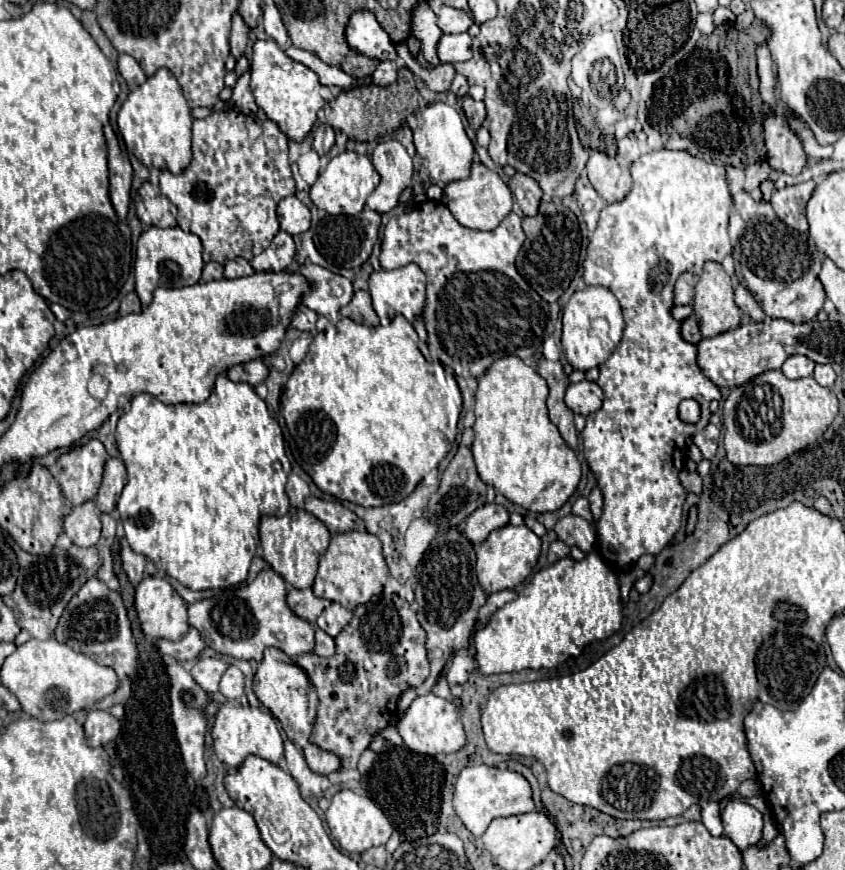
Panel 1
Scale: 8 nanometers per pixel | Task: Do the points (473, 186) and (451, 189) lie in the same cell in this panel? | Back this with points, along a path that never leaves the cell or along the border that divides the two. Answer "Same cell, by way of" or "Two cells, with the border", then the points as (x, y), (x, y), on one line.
Same cell, by way of (462, 191)

